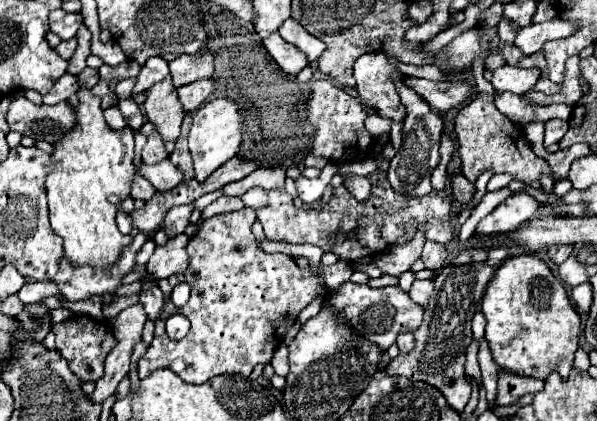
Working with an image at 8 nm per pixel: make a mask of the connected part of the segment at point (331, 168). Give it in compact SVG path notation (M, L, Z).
M326 164L326 168L322 170L322 174L314 180L308 180L304 176L300 176L296 180L296 190L298 190L298 196L302 198L304 204L312 204L312 202L318 202L326 190L326 184L330 182L330 178L336 174L338 170L338 164Z

